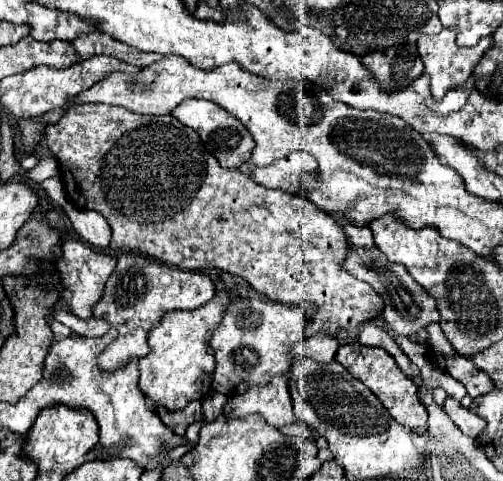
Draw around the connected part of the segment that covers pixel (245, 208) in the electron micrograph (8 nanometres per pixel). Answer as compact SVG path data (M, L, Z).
M75 103L71 107L65 109L63 117L57 123L51 123L45 127L45 139L47 139L47 147L51 149L51 153L59 159L59 171L61 171L61 179L65 185L65 193L69 197L69 201L79 207L79 209L93 209L97 213L101 213L111 229L113 229L113 239L111 239L111 249L121 249L121 251L137 251L143 253L147 257L159 259L163 263L181 267L181 269L207 269L207 267L217 267L223 269L231 275L243 277L245 281L251 283L251 287L269 297L271 301L277 303L285 303L285 305L303 305L303 303L311 303L315 305L315 317L309 319L305 337L313 335L319 329L327 329L329 333L337 335L341 329L351 329L351 327L359 327L361 323L373 321L377 319L377 315L383 313L383 299L379 299L379 295L375 295L373 287L369 287L365 281L355 279L353 275L349 275L343 267L341 261L347 253L347 237L343 235L343 229L339 227L339 223L335 223L335 219L331 219L329 213L319 211L319 207L315 207L309 199L301 197L301 195L289 195L287 191L281 189L267 189L257 185L255 181L251 181L249 175L241 173L239 169L225 169L219 165L219 161L205 149L205 145L201 143L199 135L185 127L183 123L179 123L173 115L167 117L153 117L153 115L139 115L133 113L125 107L113 107L113 105L101 105L101 103Z

